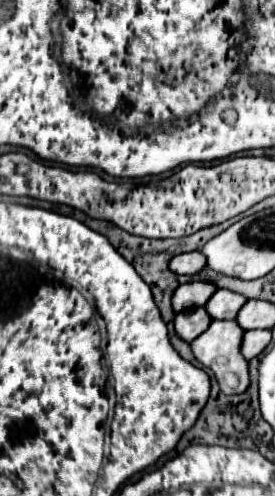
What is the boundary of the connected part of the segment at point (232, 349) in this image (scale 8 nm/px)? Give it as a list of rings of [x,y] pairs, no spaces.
[[[211,321],[209,329],[205,333],[201,333],[201,337],[195,337],[189,343],[193,355],[195,355],[195,359],[199,363],[203,363],[205,367],[209,367],[213,371],[213,375],[227,377],[227,381],[221,379],[219,393],[223,393],[223,395],[237,395],[237,393],[243,393],[249,387],[247,361],[239,353],[241,335],[243,335],[243,329],[235,321]]]

